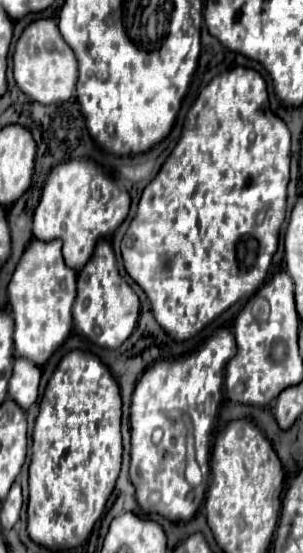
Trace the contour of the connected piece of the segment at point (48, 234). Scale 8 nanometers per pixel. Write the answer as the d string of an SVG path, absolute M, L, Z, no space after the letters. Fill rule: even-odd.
M68 159L58 163L46 177L40 203L34 211L34 237L40 241L62 239L64 259L68 267L80 269L92 255L96 239L110 237L126 219L130 209L130 195L104 173L92 159Z

